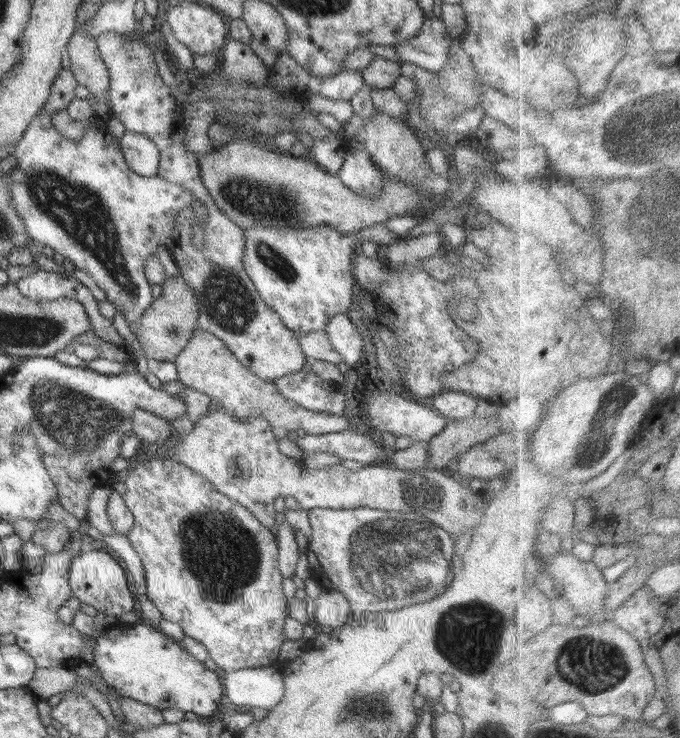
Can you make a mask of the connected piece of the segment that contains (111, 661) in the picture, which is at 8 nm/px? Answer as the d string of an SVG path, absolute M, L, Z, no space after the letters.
M119 621L114 626L108 626L108 630L94 639L93 668L98 668L106 684L116 688L118 694L128 697L154 708L178 708L184 713L194 712L201 719L210 717L225 702L224 686L222 686L220 672L210 670L198 661L194 655L188 653L181 643L167 636L159 628L153 625L140 623L124 623Z

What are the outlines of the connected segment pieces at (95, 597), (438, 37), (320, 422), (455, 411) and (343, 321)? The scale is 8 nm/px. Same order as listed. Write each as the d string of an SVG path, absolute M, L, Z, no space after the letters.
M86 547L76 557L72 557L68 580L73 596L106 615L118 618L122 612L132 612L136 606L136 595L131 591L124 568L104 549Z
M430 14L426 16L424 28L420 28L414 38L402 40L394 49L398 53L398 61L420 65L430 72L439 72L448 66L452 58L450 44L455 41L442 19Z
M196 329L192 334L187 346L180 352L179 356L176 356L174 364L177 366L178 380L180 380L185 386L193 388L194 390L204 393L212 399L213 405L221 407L227 413L230 413L237 419L250 419L256 416L264 416L270 421L272 429L275 430L274 436L281 437L294 437L298 434L298 431L303 430L305 434L324 435L335 432L344 432L348 430L350 422L346 416L330 415L327 413L312 412L299 406L296 402L287 400L278 391L278 387L274 383L266 382L262 380L257 374L254 374L249 368L246 368L230 351L222 340L219 340L216 336L209 334L205 331Z
M443 390L430 398L430 408L440 412L448 420L464 420L475 417L478 398L463 392Z
M336 314L328 319L324 332L346 365L351 367L362 358L362 338L347 314Z

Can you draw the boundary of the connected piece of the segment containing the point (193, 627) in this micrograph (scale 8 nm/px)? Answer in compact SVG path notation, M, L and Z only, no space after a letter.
M146 458L139 464L132 465L125 481L126 492L123 495L126 506L134 515L133 527L126 534L129 544L140 556L146 581L146 596L157 606L164 619L176 622L185 635L192 637L206 646L209 658L217 664L220 672L240 670L242 668L258 668L274 663L286 640L284 621L288 617L288 598L284 594L282 576L278 570L278 552L275 533L270 532L252 513L230 497L218 492L218 489L200 473L194 472L186 465L171 458Z

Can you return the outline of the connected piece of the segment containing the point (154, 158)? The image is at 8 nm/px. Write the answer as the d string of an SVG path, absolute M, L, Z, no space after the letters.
M126 131L119 143L125 161L136 174L153 178L158 174L161 154L150 137Z

